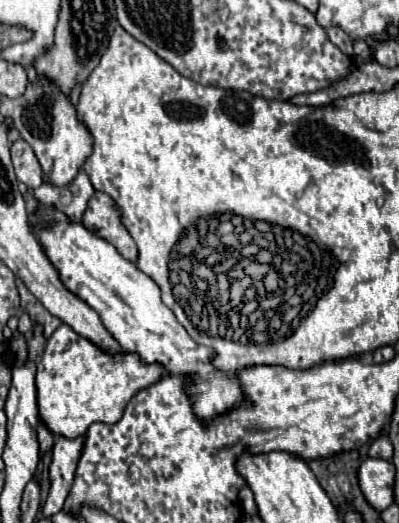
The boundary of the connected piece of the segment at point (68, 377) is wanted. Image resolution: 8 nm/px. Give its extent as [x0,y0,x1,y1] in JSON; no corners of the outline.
[37,324,161,440]

